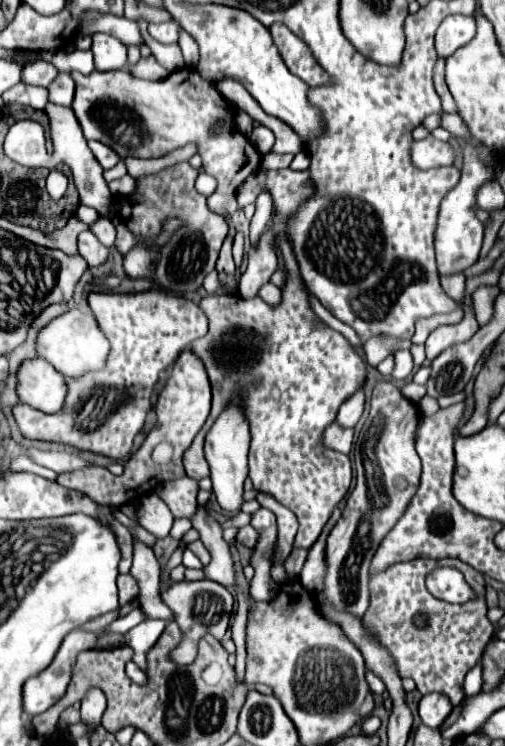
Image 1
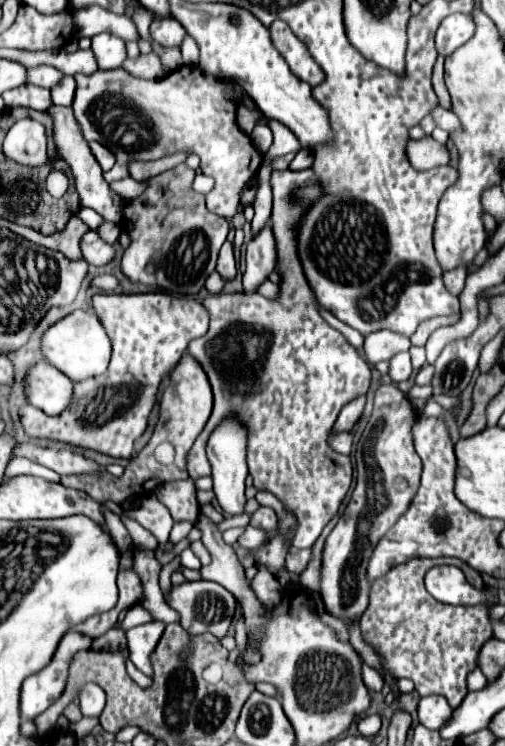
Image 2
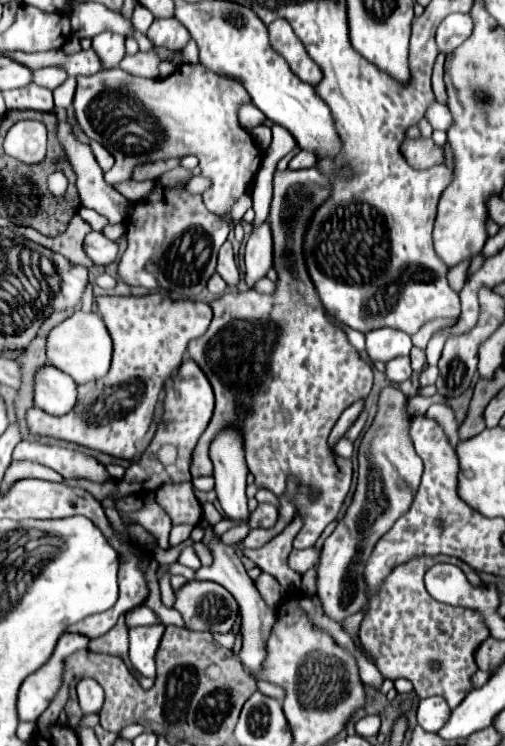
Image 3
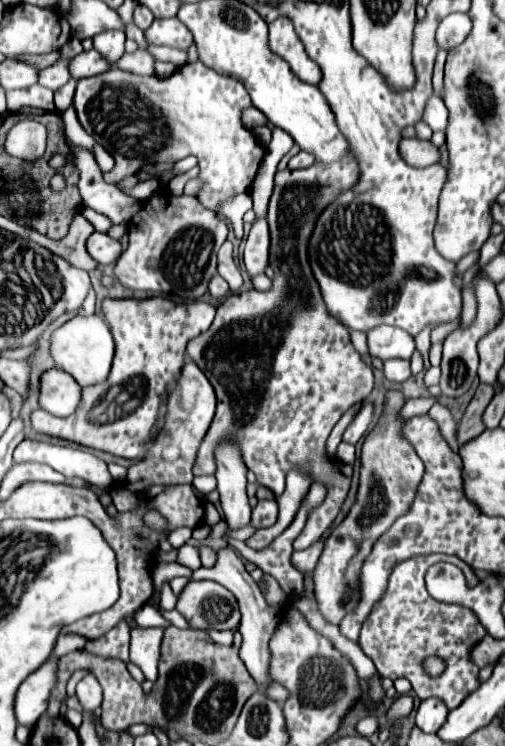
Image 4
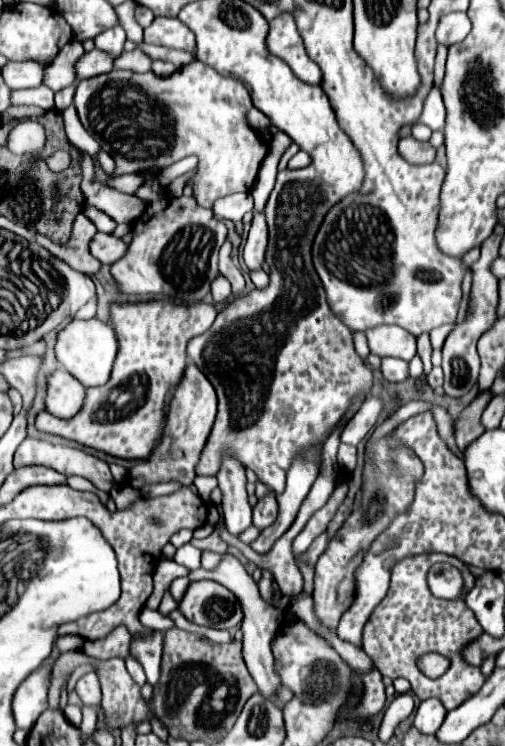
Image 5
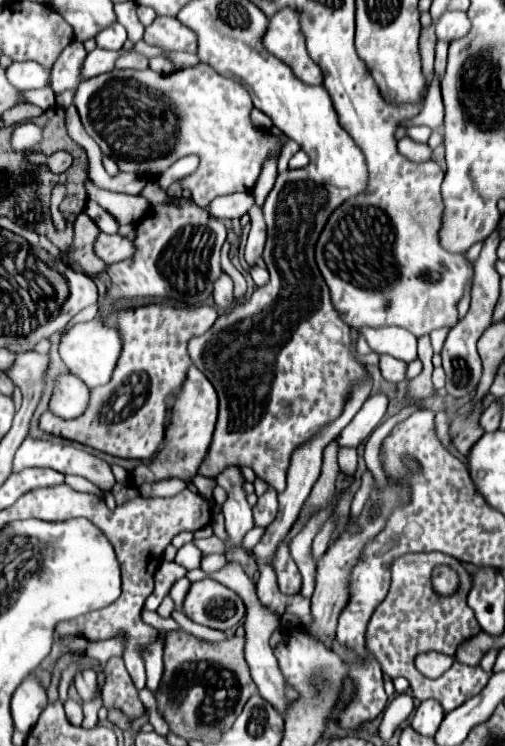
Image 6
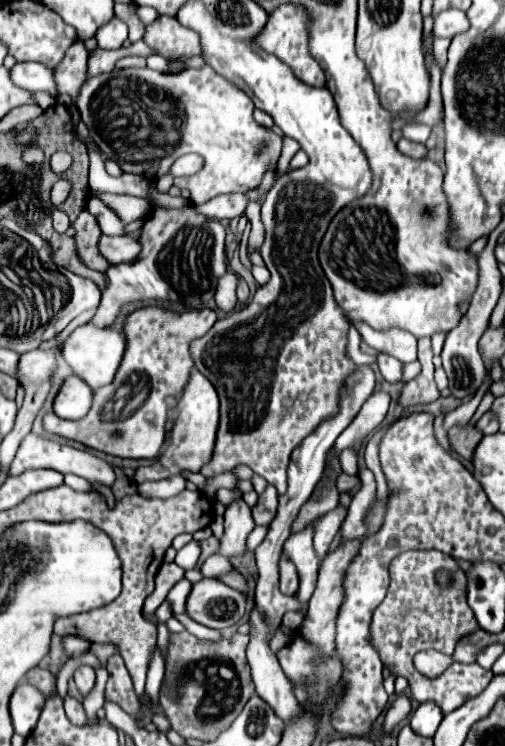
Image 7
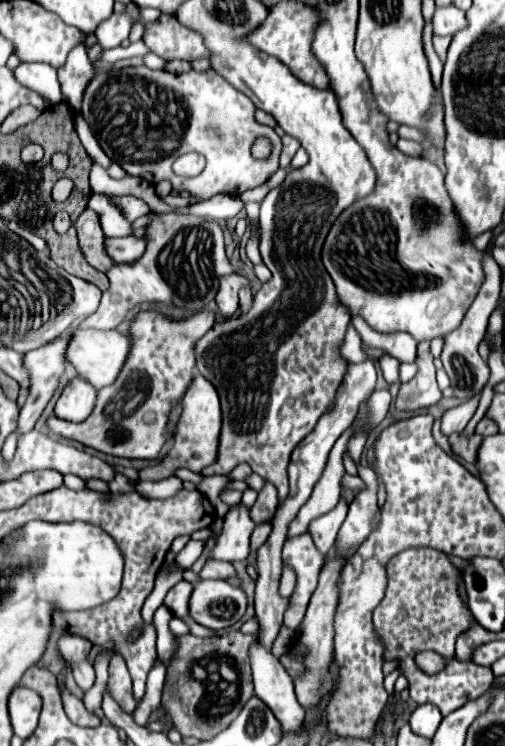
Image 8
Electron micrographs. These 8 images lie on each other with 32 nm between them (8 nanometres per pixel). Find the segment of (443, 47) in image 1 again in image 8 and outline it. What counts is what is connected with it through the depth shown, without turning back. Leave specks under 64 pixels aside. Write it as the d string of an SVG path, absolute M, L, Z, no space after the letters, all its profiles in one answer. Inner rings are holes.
M448 6L448 8L438 8L432 18L434 24L434 34L436 36L454 36L462 28L466 28L466 16L462 10Z

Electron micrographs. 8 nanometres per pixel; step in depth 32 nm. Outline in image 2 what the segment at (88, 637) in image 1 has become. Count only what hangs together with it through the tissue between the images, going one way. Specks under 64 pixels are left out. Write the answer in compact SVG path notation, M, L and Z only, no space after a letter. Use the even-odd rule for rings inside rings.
M68 632L62 638L52 662L38 674L24 680L20 694L20 712L26 720L34 720L58 698L58 694L62 694L70 660L76 652L88 650L92 646L92 640L92 636L86 636L82 632Z

